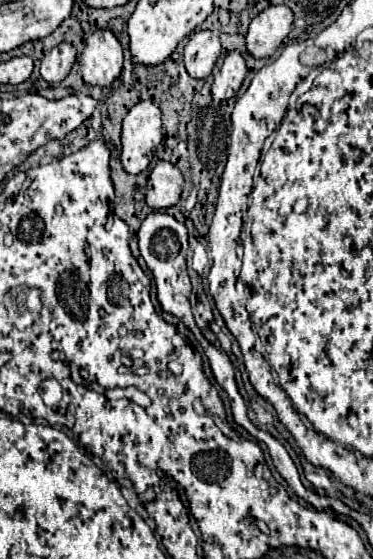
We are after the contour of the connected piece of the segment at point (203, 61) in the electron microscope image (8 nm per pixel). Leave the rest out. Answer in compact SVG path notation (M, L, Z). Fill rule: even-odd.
M197 30L189 38L183 58L191 78L207 78L221 54L221 42L211 30Z

